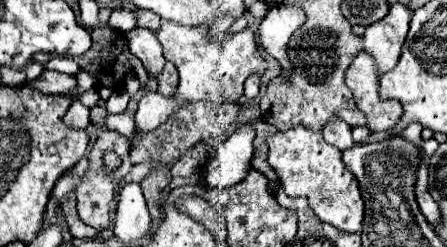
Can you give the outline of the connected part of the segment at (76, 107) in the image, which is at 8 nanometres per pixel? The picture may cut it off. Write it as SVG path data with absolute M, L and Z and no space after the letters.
M76 95L74 97L74 103L70 105L70 111L68 111L68 115L64 117L64 123L68 123L68 127L76 127L76 129L86 129L86 125L90 123L90 119L88 119L88 107L84 107L80 101L78 101L80 97Z

